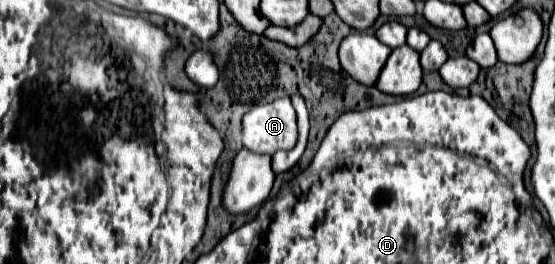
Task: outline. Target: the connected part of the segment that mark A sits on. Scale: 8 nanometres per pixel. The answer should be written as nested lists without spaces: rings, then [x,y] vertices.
[[[279,97],[271,103],[253,105],[241,119],[243,147],[263,155],[275,155],[283,149],[293,149],[297,143],[295,109],[289,97]]]

